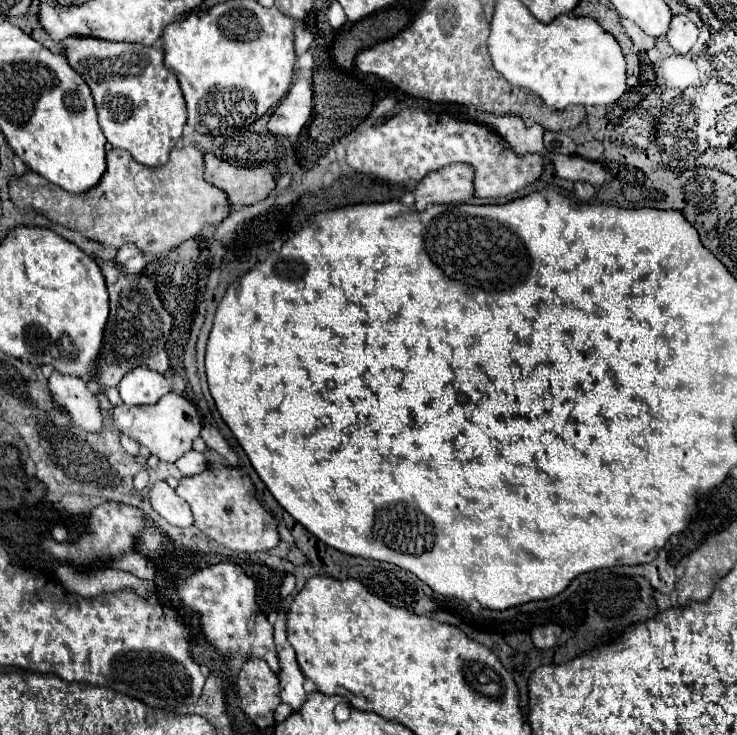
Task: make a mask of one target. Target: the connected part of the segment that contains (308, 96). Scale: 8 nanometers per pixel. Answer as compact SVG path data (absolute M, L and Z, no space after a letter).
M296 78L290 92L282 98L268 120L268 130L280 136L298 136L310 120L312 110L312 82L308 78Z

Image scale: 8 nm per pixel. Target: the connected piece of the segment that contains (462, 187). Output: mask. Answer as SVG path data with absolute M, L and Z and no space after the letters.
M450 164L424 176L414 190L416 210L428 204L462 204L472 200L474 170L466 164Z

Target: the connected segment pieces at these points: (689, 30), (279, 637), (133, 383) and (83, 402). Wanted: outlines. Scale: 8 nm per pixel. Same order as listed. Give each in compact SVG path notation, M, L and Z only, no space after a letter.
M678 14L672 18L672 24L670 24L670 32L668 32L668 42L670 46L678 52L678 54L686 54L696 38L698 38L698 28L692 20L688 20L684 14Z
M280 608L278 620L274 624L274 640L278 646L280 664L284 666L280 672L280 698L282 698L282 702L286 702L294 710L298 710L298 708L302 708L307 694L302 688L304 676L294 658L294 648L286 640L286 610L284 608Z
M140 366L122 378L118 390L124 404L140 406L154 404L156 400L160 400L160 396L170 390L170 384L162 374L150 370L148 366Z
M52 372L50 390L54 400L68 410L72 420L88 432L98 432L102 428L102 414L98 402L86 382L78 376L64 376L62 372Z

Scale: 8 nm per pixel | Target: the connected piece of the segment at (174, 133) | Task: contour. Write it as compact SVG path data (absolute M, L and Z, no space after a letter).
M66 38L66 58L70 66L86 80L92 90L98 120L104 130L108 144L114 148L128 150L132 158L144 166L164 166L168 162L170 150L182 136L182 128L186 124L186 104L176 84L176 76L164 66L164 52L156 46L128 44L128 42L106 42L98 38Z

